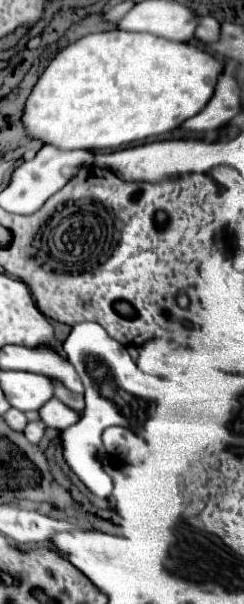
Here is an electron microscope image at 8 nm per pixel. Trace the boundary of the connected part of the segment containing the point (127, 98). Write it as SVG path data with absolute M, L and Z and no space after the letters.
M118 29L86 35L60 51L40 75L22 123L32 137L58 149L116 149L172 131L200 113L222 71L224 61L190 43Z

